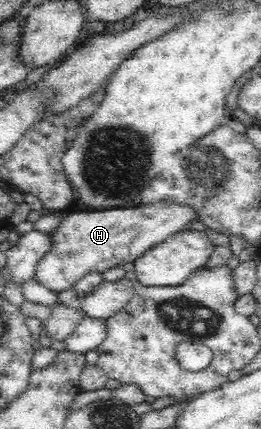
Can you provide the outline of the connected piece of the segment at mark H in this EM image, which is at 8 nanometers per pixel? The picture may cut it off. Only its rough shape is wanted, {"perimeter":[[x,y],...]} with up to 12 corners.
{"perimeter":[[168,202],[67,211],[33,278],[56,293],[199,217]]}

